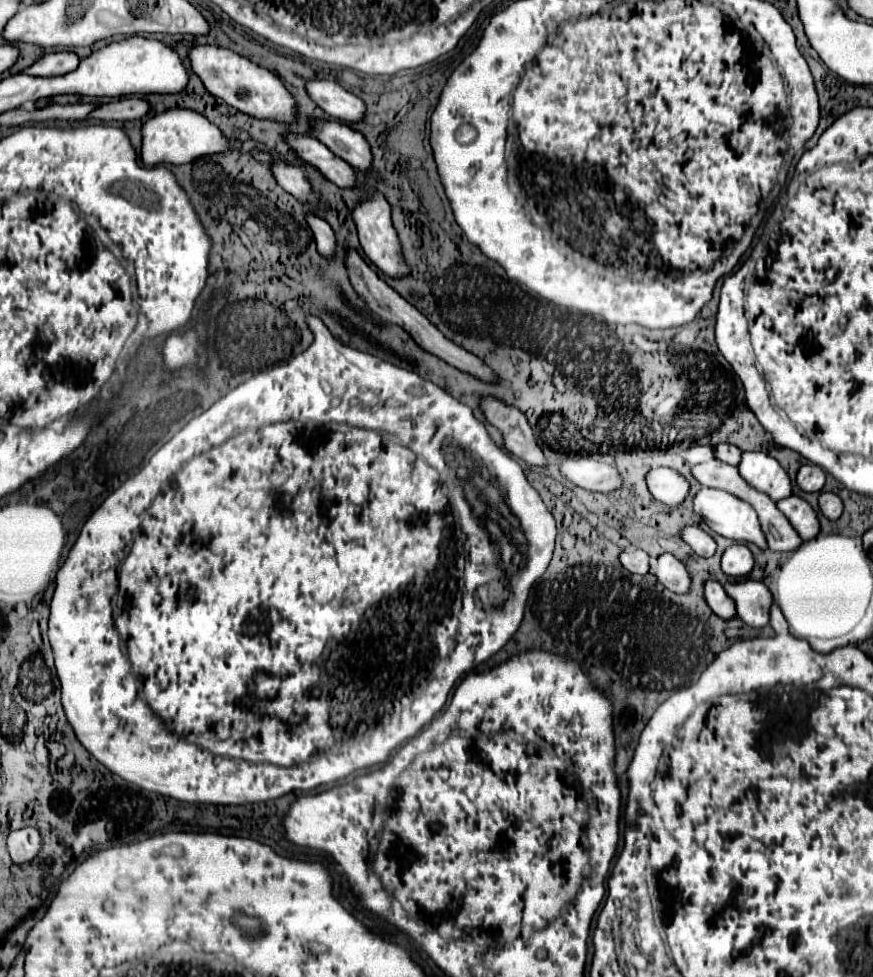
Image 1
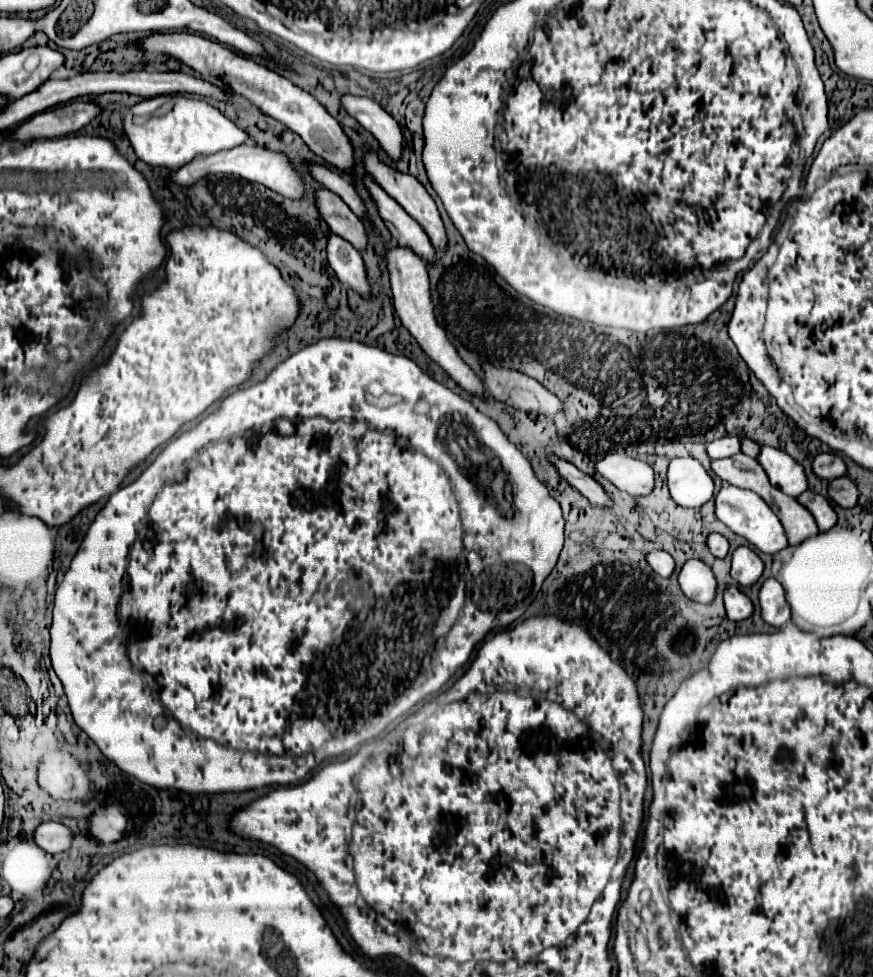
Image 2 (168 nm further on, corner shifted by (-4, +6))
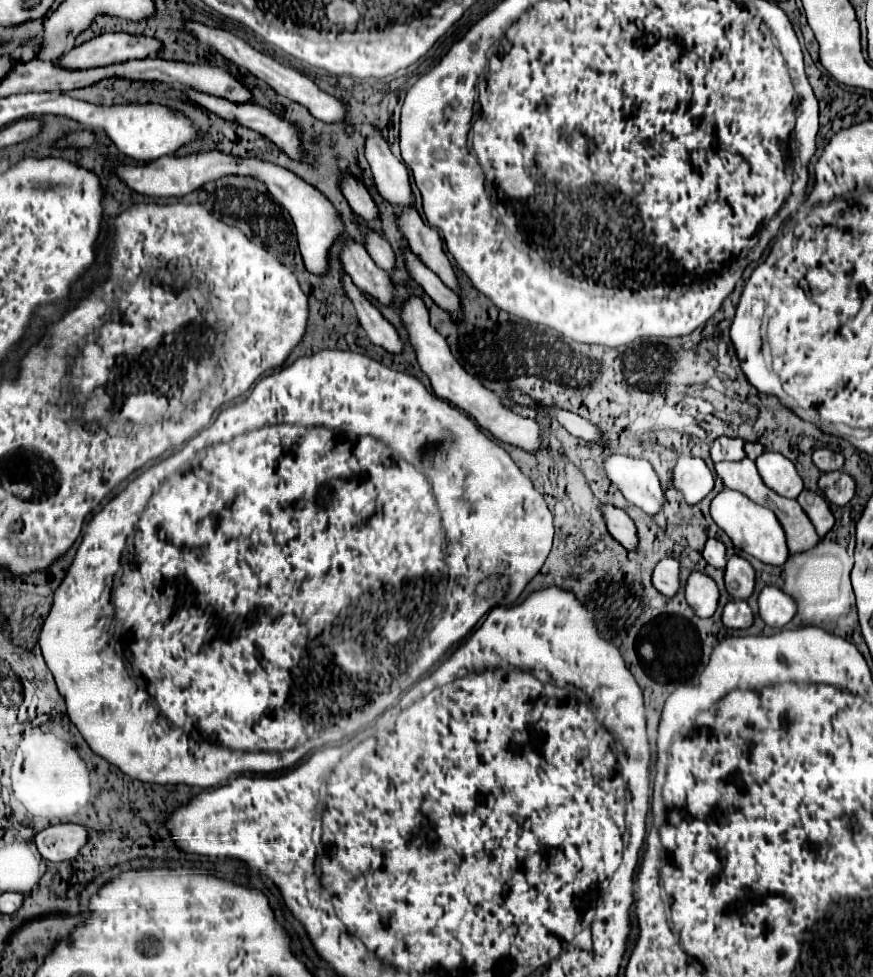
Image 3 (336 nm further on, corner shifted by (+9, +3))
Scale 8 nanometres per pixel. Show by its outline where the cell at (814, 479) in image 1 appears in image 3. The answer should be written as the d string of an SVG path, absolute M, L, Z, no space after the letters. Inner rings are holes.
M817 449L813 453L813 465L821 471L821 473L829 473L829 471L839 471L843 467L843 455L829 451L829 449Z

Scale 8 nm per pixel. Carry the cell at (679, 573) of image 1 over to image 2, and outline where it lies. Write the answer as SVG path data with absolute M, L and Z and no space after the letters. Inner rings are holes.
M688 560L684 568L680 570L678 582L680 582L682 592L694 602L710 604L716 596L714 572L702 560Z

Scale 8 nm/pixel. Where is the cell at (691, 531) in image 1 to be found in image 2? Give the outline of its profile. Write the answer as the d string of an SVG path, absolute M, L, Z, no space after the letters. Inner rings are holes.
M710 534L710 536L708 536L708 548L710 548L710 552L712 552L714 556L726 558L730 544L728 544L728 540L726 540L722 534Z

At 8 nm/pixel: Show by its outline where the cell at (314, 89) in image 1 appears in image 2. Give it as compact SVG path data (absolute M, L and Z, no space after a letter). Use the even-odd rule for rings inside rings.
M342 96L342 104L380 144L380 148L398 162L402 158L402 132L398 122L374 100L362 96Z

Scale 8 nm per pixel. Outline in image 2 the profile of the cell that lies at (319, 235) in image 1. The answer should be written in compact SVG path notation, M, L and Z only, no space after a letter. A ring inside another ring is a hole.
M330 234L328 240L328 262L340 282L348 284L362 298L370 298L370 284L366 280L366 268L362 256L336 234Z

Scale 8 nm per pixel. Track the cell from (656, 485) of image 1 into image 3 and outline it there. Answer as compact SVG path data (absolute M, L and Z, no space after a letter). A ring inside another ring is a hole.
M679 457L671 473L671 485L683 495L687 505L697 505L715 485L707 463L697 457Z

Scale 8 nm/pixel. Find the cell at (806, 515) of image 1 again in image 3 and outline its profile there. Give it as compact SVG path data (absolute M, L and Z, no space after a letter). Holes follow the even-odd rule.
M803 489L797 497L797 503L803 507L803 511L809 515L813 527L817 529L817 535L819 537L825 537L825 533L833 527L835 519L831 515L831 509L829 509L829 503L825 503L825 499L813 491L807 491Z

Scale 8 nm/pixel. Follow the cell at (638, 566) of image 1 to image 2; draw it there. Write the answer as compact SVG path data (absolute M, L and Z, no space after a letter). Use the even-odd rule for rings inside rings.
M652 552L652 554L648 554L648 564L662 578L670 578L674 574L674 568L676 568L676 562L668 552Z

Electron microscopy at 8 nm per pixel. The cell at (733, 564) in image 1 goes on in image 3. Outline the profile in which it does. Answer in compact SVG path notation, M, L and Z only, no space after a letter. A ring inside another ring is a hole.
M739 555L729 557L725 567L725 587L733 599L747 599L755 589L755 569Z

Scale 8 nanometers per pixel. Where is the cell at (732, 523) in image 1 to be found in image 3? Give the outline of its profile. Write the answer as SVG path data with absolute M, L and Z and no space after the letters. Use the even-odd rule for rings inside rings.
M723 489L711 501L709 513L711 513L711 519L729 535L729 539L733 541L733 545L737 549L743 549L745 553L749 553L755 559L769 563L769 565L783 565L787 561L789 551L787 551L787 545L785 545L785 533L783 533L781 523L773 515L773 511L753 503L749 497L745 497L739 491Z

